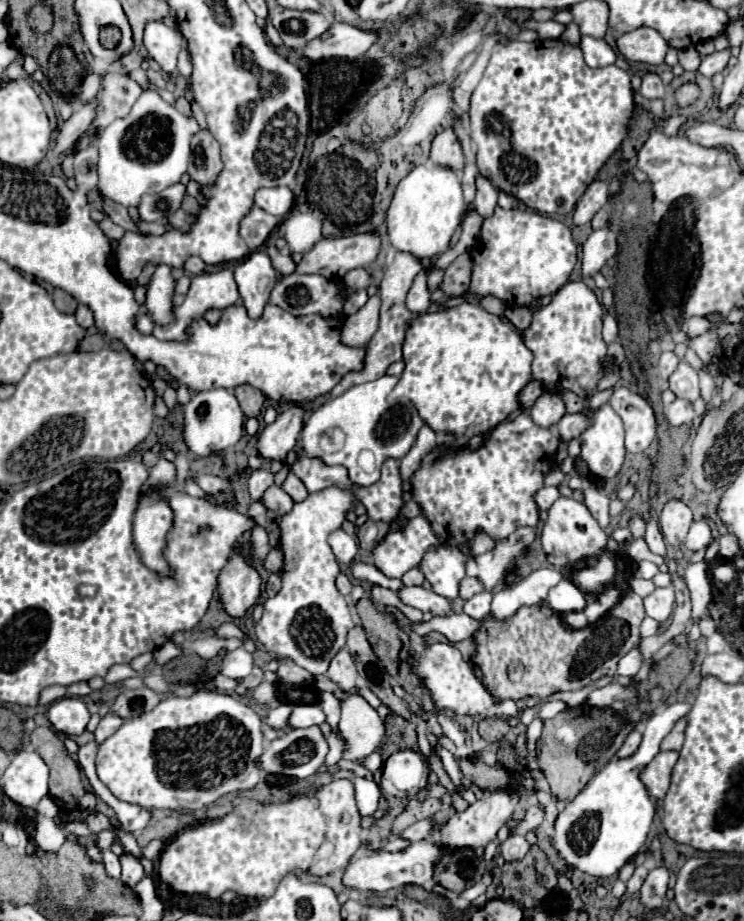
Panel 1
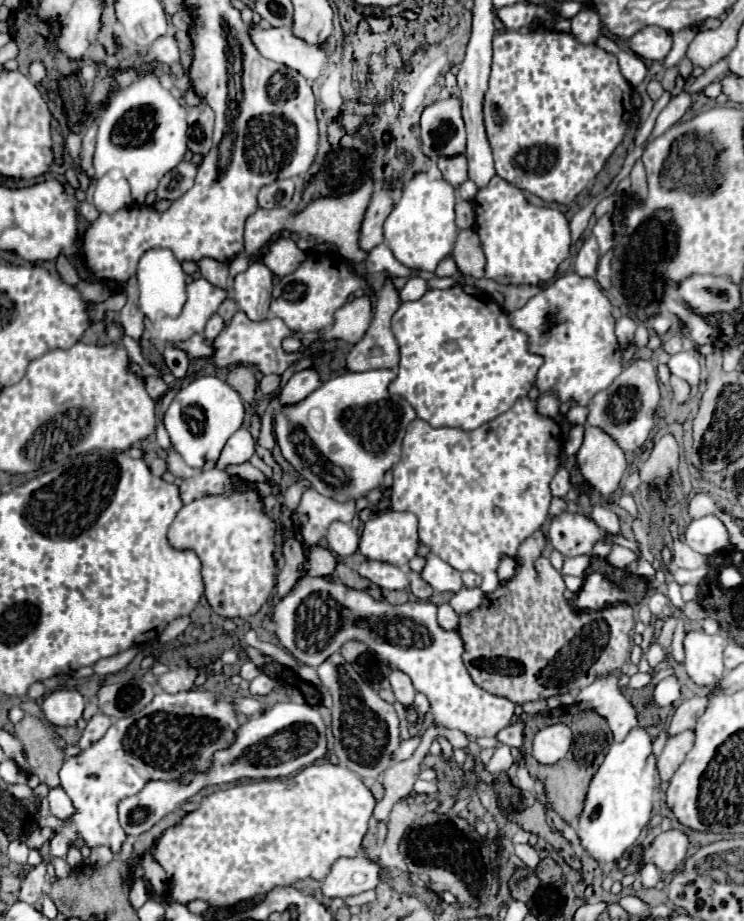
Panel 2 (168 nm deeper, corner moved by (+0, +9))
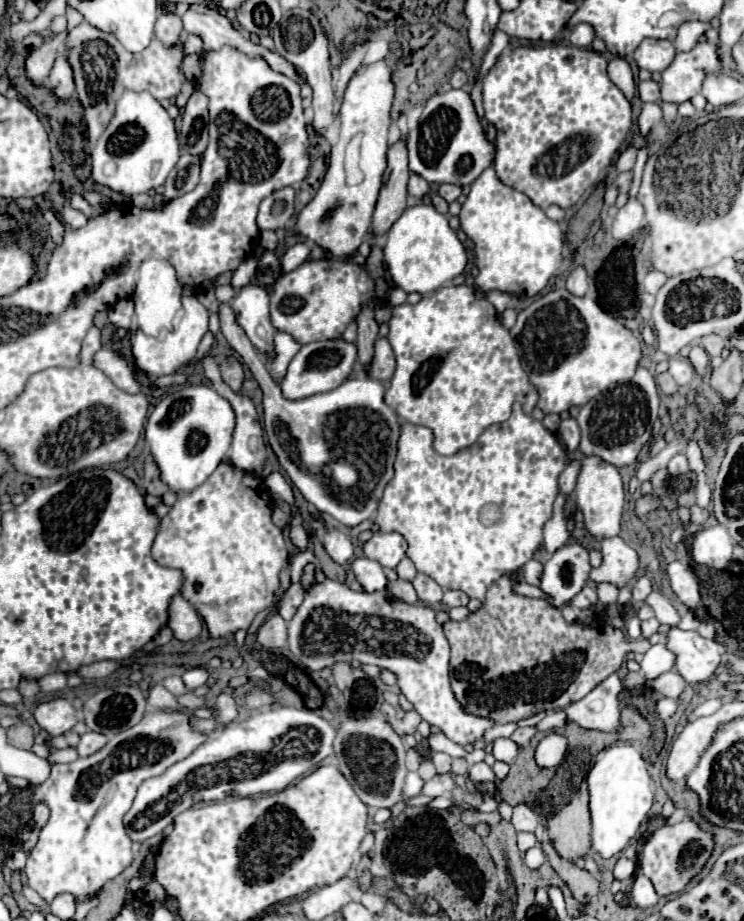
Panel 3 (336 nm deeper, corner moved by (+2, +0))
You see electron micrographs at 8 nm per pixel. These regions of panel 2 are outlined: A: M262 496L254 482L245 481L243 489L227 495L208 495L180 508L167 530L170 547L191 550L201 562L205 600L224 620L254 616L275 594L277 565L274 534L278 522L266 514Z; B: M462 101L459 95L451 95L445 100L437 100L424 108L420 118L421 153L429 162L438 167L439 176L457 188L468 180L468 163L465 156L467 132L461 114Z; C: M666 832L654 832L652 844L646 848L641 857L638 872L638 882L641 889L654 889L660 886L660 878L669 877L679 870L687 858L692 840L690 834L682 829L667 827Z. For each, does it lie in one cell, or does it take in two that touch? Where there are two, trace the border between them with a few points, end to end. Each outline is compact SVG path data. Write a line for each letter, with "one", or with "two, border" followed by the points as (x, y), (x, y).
A: one
B: two, border (464, 154), (457, 153), (453, 156), (441, 156), (435, 165)
C: two, border (641, 862), (650, 862), (662, 876)

